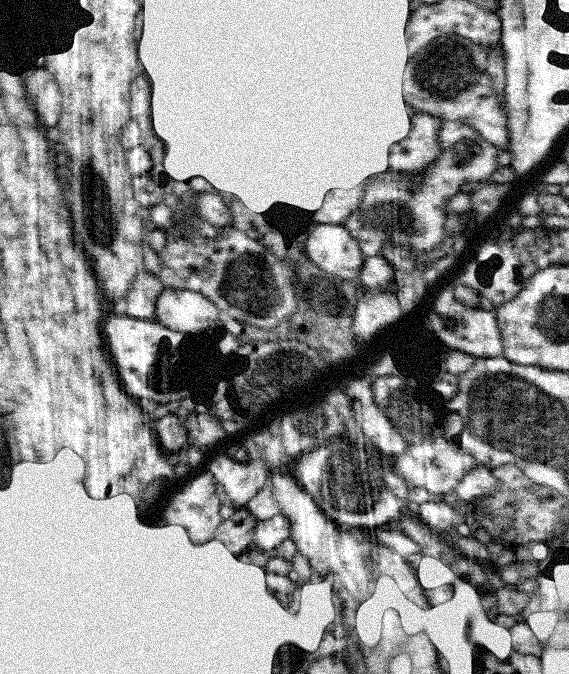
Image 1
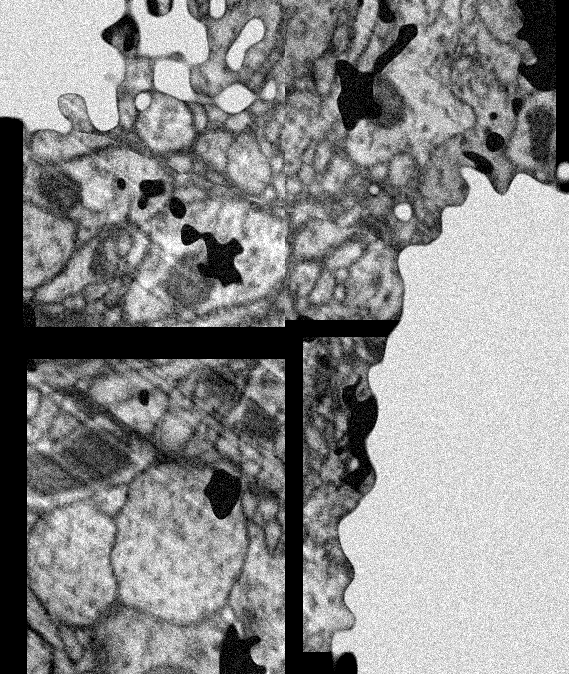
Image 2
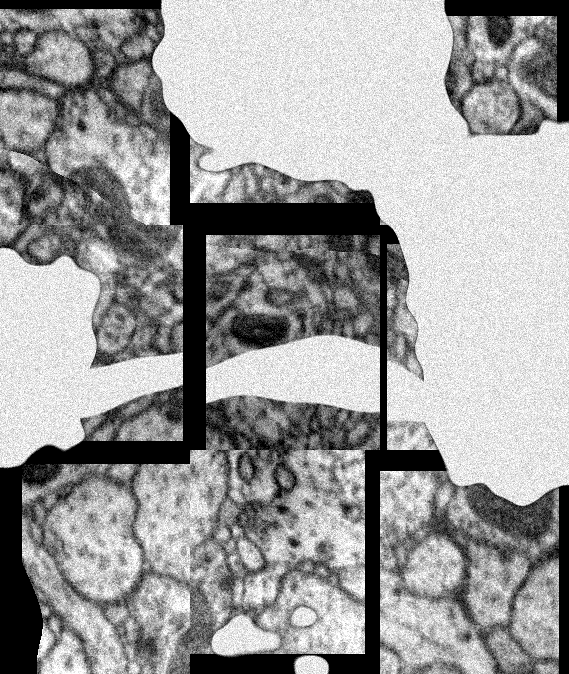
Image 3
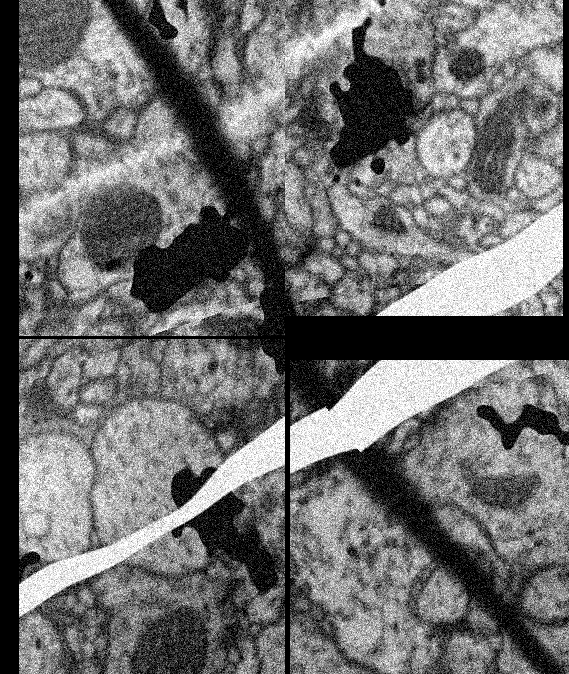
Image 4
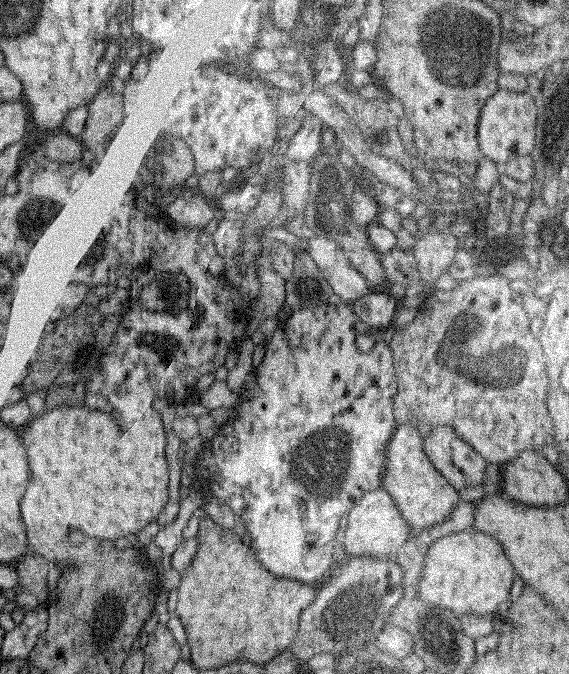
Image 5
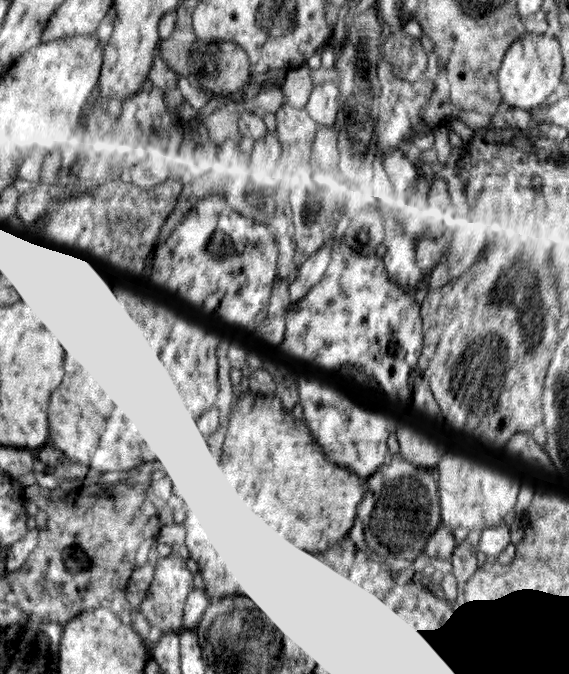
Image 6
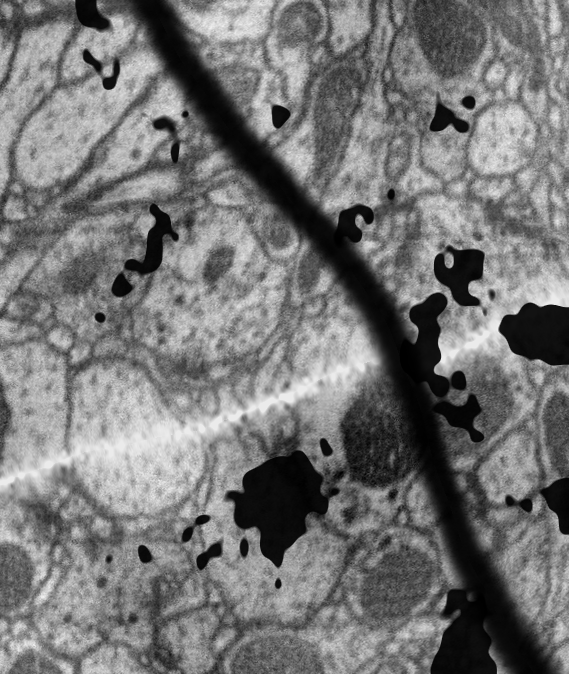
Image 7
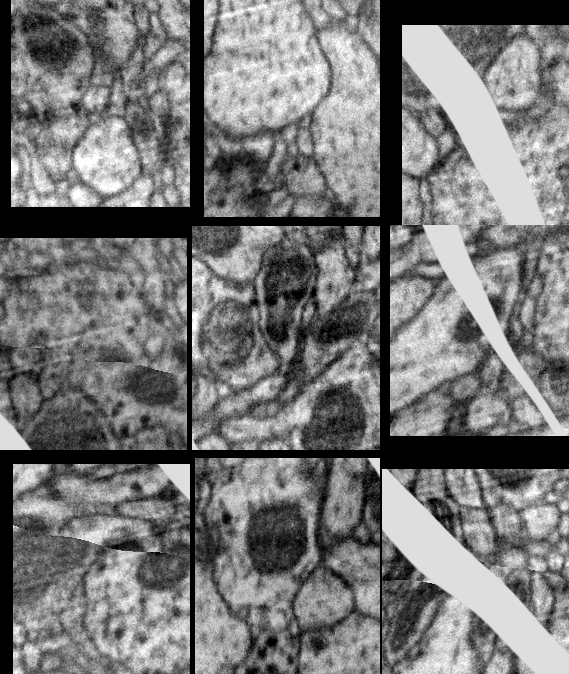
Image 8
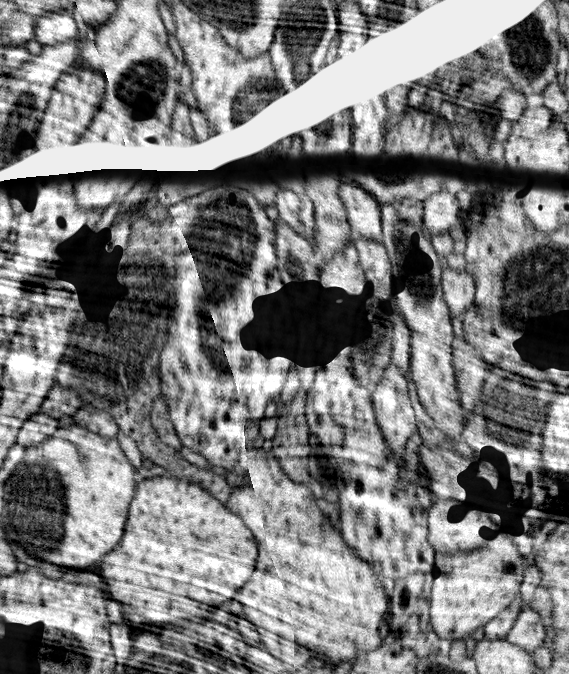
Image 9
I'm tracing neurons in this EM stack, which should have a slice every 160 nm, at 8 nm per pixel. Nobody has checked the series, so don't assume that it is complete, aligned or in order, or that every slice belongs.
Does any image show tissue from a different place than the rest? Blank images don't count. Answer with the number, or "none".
1

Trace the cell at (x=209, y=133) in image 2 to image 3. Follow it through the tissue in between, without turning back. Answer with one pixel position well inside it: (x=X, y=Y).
(x=129, y=83)

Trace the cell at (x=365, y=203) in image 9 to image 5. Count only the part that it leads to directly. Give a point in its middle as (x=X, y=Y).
(x=304, y=146)

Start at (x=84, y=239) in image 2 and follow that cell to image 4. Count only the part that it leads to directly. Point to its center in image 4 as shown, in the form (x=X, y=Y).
(x=28, y=161)

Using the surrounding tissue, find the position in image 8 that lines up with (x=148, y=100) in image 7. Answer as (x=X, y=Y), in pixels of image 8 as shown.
(x=438, y=368)

